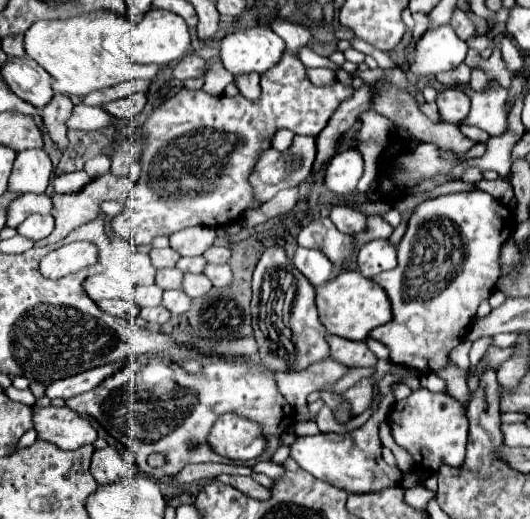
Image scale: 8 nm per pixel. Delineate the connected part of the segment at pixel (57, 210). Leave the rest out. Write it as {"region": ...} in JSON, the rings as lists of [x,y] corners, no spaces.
{"region":[[[102,175],[94,181],[90,181],[82,191],[78,193],[70,193],[70,195],[54,195],[54,209],[52,209],[52,217],[56,219],[56,227],[54,231],[46,237],[46,239],[40,239],[36,245],[42,247],[42,245],[50,245],[50,243],[58,243],[62,241],[70,231],[74,231],[76,227],[84,225],[84,223],[90,223],[92,219],[96,219],[100,215],[100,203],[102,201],[108,201],[108,199],[116,199],[116,201],[122,201],[124,197],[128,197],[128,177],[116,177],[116,175]]]}

